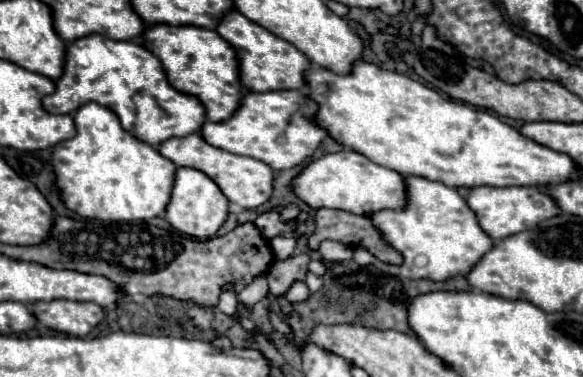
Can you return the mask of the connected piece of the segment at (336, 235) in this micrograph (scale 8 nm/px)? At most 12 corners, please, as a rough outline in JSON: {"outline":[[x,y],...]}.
{"outline":[[320,208],[316,232],[308,240],[316,250],[322,240],[360,244],[382,262],[402,262],[384,244],[368,216]]}

